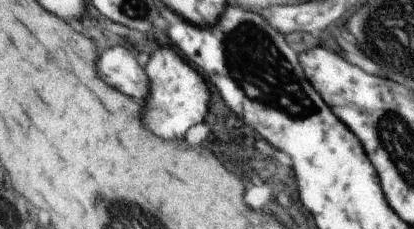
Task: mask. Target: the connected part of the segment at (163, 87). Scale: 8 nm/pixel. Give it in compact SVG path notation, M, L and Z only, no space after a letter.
M162 47L154 53L152 61L146 65L146 73L152 79L152 97L148 99L144 123L150 131L158 133L162 139L180 139L194 125L202 123L210 111L212 93L206 79L180 57L172 47Z

